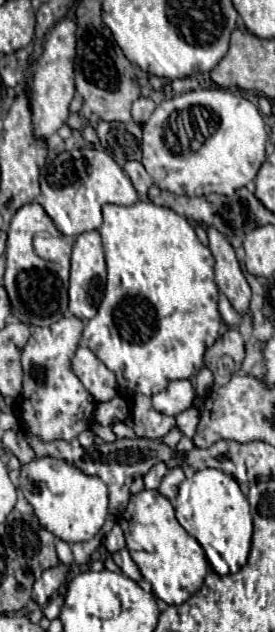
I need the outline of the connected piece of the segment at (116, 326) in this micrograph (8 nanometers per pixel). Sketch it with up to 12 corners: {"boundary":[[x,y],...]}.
{"boundary":[[150,201],[104,205],[82,345],[146,397],[218,339],[214,257]]}

